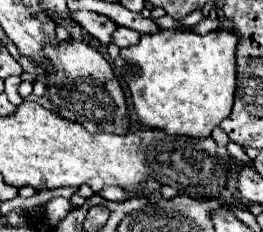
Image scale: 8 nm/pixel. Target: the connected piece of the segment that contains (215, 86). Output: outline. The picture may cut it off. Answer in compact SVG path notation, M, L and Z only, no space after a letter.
M161 30L155 34L143 34L137 44L119 52L115 60L115 68L125 78L137 118L147 128L159 128L173 136L193 136L207 138L213 128L217 128L233 108L235 96L235 50L237 50L239 34L235 30L213 30L205 36L199 36L193 30Z

